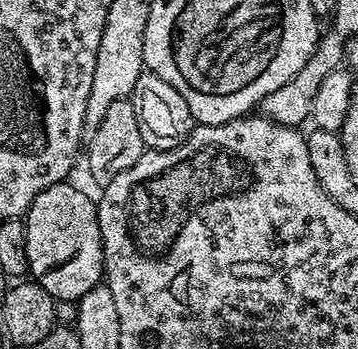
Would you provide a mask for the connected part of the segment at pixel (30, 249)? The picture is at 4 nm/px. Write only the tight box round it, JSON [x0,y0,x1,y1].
[24,182,105,302]

